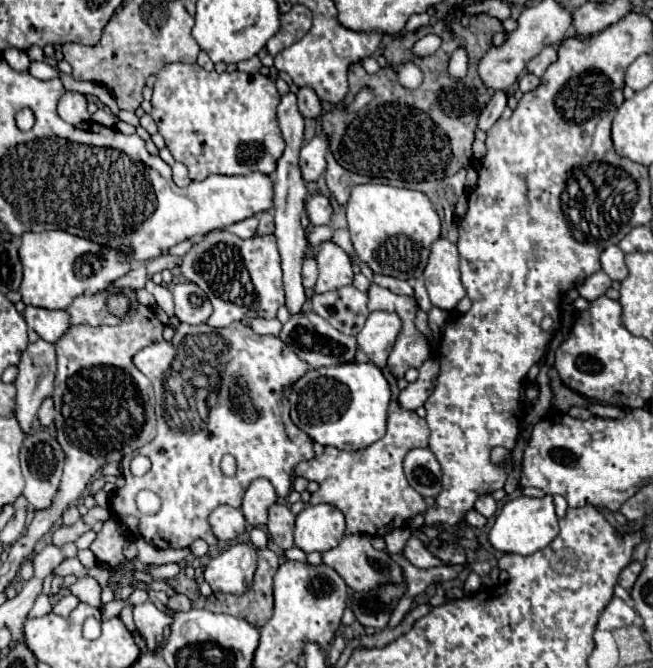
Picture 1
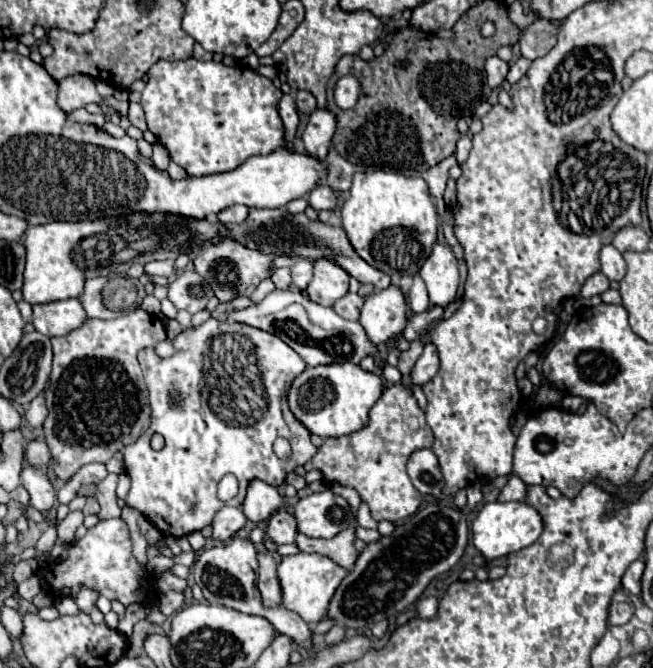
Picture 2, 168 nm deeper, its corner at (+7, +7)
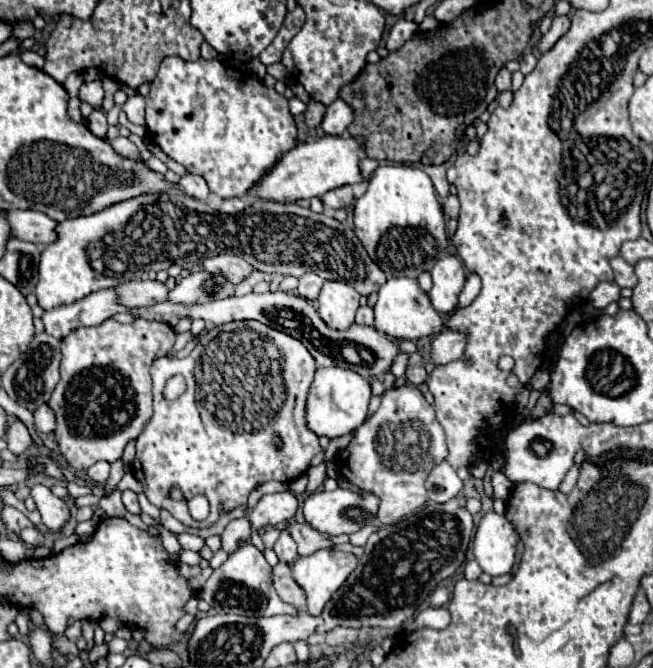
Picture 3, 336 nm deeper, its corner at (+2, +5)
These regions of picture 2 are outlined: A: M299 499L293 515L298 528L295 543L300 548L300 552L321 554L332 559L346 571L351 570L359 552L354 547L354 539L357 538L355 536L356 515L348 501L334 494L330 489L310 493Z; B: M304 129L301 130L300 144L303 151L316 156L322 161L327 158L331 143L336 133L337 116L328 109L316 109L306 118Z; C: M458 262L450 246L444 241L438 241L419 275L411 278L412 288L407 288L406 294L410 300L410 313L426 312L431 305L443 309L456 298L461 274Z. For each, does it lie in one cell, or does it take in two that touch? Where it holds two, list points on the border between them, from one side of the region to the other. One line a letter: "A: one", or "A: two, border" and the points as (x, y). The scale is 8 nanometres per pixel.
A: two, border (354, 524), (350, 524), (328, 538), (310, 537), (304, 533), (298, 533)
B: one
C: two, border (419, 274), (426, 288), (428, 301), (431, 304)

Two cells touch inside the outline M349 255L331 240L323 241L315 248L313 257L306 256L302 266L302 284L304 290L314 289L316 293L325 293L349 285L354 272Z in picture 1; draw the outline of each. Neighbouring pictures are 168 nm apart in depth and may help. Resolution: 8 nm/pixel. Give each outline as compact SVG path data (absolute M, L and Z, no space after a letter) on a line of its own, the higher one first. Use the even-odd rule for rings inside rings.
M331 240L323 241L315 248L313 257L318 267L318 279L314 288L316 293L325 293L352 283L352 262L339 245Z
M306 256L302 266L302 284L304 290L314 289L318 279L318 267L314 257Z

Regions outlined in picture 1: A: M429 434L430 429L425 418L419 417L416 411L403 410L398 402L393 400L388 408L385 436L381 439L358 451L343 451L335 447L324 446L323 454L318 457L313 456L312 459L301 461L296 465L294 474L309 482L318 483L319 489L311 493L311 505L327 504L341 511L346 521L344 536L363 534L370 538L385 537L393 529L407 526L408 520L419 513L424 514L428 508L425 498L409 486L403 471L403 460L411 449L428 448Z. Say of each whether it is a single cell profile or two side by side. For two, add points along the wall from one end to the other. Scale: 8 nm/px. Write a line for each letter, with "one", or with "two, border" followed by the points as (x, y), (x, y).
A: one

